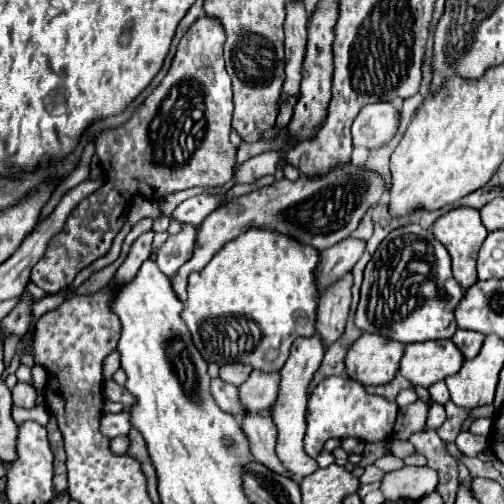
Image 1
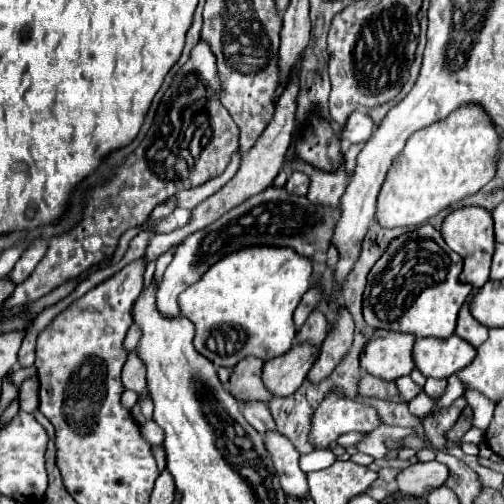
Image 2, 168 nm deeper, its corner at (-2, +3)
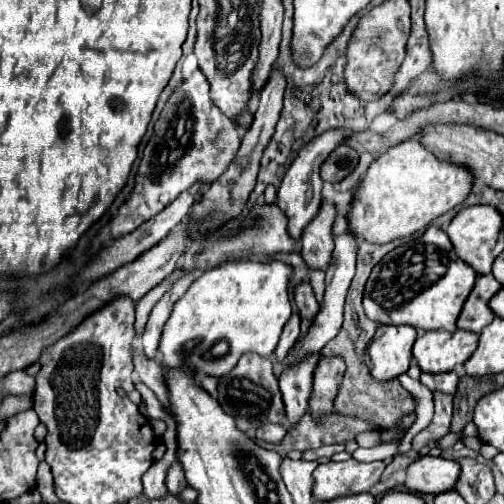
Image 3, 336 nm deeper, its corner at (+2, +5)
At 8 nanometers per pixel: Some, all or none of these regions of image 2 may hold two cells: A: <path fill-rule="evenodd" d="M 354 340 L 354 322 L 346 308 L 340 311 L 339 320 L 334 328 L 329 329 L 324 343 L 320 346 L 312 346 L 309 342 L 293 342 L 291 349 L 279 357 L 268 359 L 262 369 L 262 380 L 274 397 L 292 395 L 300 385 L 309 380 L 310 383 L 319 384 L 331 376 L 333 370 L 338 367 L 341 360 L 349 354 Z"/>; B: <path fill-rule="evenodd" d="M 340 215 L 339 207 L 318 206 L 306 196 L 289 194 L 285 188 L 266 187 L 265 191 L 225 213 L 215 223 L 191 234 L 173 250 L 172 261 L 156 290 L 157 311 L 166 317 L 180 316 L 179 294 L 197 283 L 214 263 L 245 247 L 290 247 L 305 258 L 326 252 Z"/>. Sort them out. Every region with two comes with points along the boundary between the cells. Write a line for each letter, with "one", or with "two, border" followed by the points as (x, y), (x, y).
A: two, border (320, 346), (316, 361), (308, 370), (306, 379)
B: one

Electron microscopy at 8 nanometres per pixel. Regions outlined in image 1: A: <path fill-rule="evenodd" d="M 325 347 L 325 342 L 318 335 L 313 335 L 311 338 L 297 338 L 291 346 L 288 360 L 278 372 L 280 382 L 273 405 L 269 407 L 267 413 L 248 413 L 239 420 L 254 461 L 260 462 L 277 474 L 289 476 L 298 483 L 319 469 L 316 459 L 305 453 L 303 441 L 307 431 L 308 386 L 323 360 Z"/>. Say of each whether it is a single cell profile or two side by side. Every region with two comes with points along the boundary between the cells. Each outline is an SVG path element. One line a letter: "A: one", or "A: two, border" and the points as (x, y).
A: two, border (266, 413), (272, 420), (276, 430), (275, 453), (289, 475)

